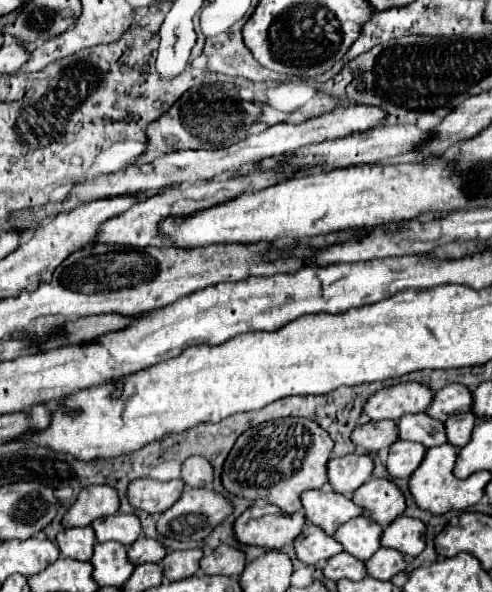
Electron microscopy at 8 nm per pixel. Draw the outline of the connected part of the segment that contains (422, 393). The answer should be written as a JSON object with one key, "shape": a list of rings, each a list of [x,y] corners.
{"shape":[[[402,382],[382,388],[370,396],[364,414],[372,420],[400,420],[404,414],[424,412],[432,404],[434,392],[420,382]]]}

